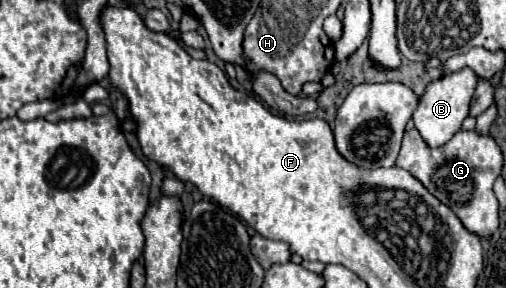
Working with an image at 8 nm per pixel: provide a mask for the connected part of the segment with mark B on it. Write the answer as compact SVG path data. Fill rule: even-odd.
M463 67L461 71L449 73L449 75L439 75L437 79L429 81L425 87L425 93L419 99L419 105L413 113L413 123L417 131L423 135L423 139L429 143L429 147L441 147L455 135L455 131L461 129L463 119L469 115L469 103L471 95L475 93L477 87L477 75L473 69Z

